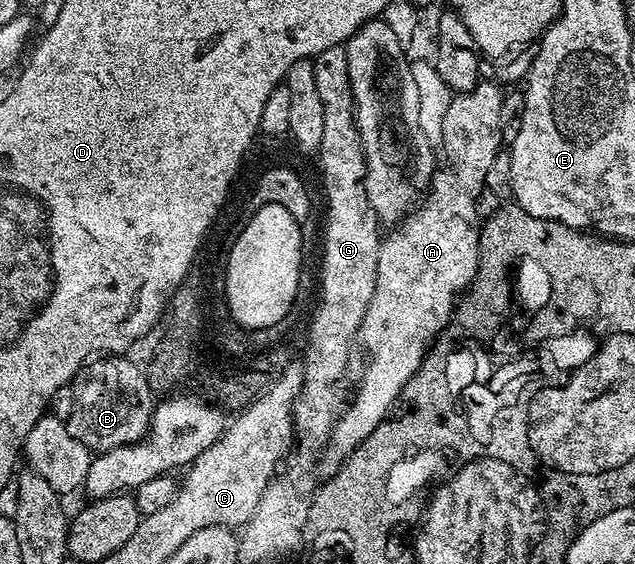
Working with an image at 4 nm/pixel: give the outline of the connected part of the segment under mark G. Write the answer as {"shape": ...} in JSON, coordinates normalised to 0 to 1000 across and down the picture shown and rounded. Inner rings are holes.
{"shape":[[[537,80],[521,83],[507,94],[501,94],[498,103],[491,106],[494,115],[494,144],[501,144],[501,165],[507,170],[507,200],[510,213],[507,215],[507,257],[501,270],[504,280],[504,296],[510,301],[510,332],[517,337],[517,395],[513,399],[513,413],[509,411],[509,452],[504,472],[504,527],[507,520],[507,534],[502,537],[498,555],[488,573],[485,587],[485,608],[482,612],[482,626],[479,629],[479,644],[476,642],[476,656],[479,660],[479,676],[472,686],[471,704],[465,711],[465,725],[461,729],[461,755],[468,770],[477,768],[476,782],[488,796],[506,798],[523,771],[523,761],[529,745],[532,745],[553,715],[557,699],[557,679],[548,672],[542,672],[545,665],[545,651],[551,633],[551,612],[556,613],[562,578],[569,573],[570,562],[575,559],[575,548],[580,544],[580,523],[564,509],[584,505],[592,498],[592,463],[594,449],[598,443],[602,429],[602,413],[597,413],[598,395],[591,378],[586,376],[583,356],[576,349],[576,335],[573,333],[573,261],[567,255],[567,238],[561,230],[561,200],[554,193],[554,160],[551,158],[551,137],[548,135],[548,87],[546,82]]]}

